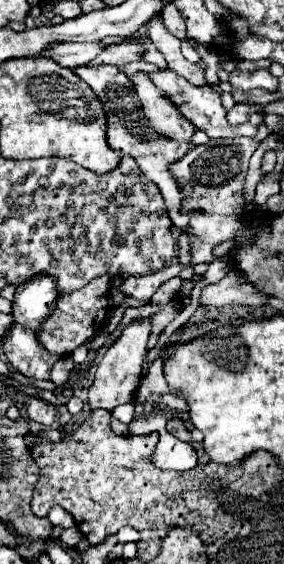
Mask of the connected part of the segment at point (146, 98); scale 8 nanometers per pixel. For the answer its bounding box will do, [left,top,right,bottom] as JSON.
[130,73,196,143]

